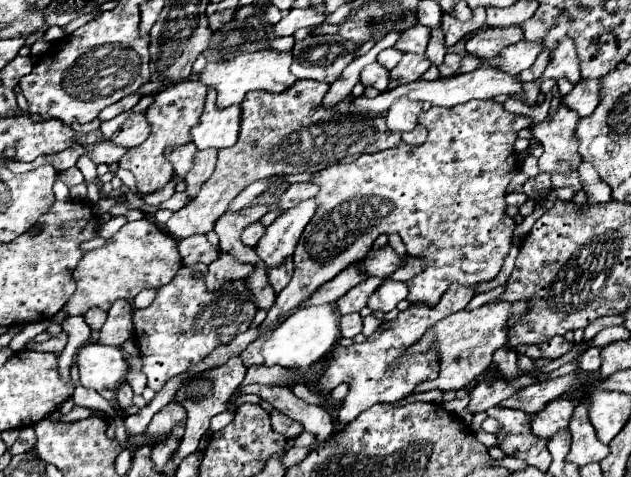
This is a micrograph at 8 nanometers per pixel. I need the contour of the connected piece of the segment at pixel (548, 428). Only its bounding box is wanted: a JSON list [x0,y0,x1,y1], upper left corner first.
[530,398,574,440]

